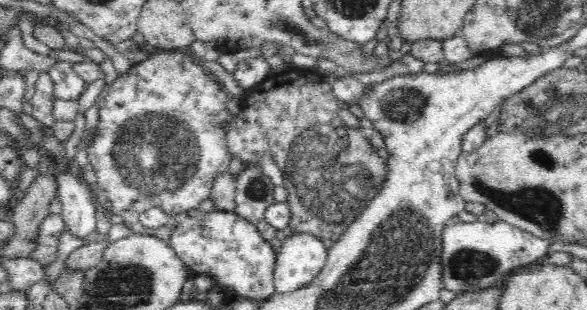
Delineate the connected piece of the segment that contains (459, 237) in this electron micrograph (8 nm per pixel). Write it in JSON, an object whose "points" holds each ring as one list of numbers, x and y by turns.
{"points":[[498,220,496,223,450,222,442,233,444,288,457,294,497,287,516,269,539,262,547,255,550,243,523,229]]}

